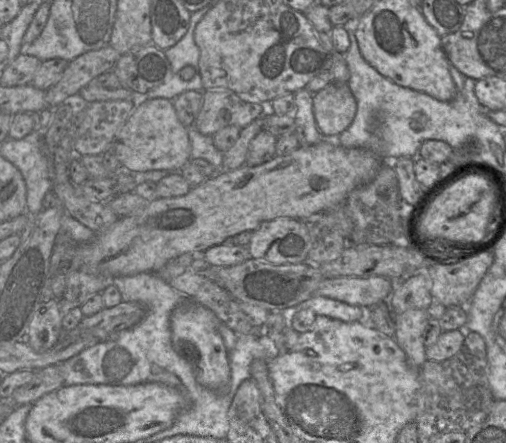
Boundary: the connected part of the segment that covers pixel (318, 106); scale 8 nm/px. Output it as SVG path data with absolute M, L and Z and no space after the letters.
M333 82L313 94L313 112L319 130L339 136L353 122L357 101L348 83Z

